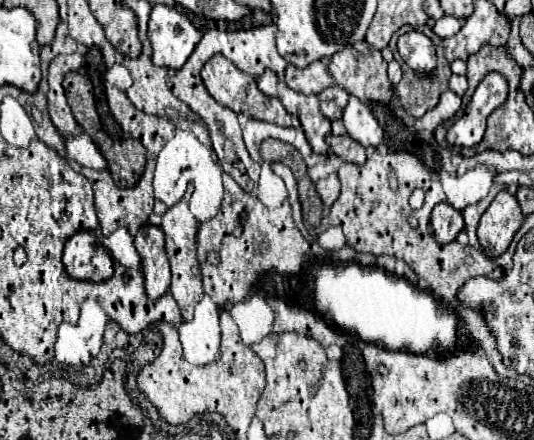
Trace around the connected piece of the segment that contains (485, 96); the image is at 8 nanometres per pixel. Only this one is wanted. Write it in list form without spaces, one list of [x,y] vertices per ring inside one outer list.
[[[490,73],[486,75],[486,79],[478,85],[478,89],[474,91],[470,103],[463,112],[462,117],[457,119],[450,129],[448,129],[448,143],[456,145],[456,147],[472,147],[476,143],[480,143],[480,139],[484,137],[488,115],[500,107],[508,97],[508,81],[500,75],[500,73]]]

